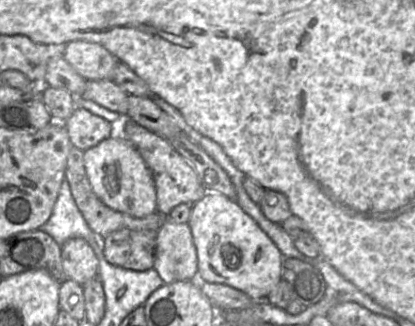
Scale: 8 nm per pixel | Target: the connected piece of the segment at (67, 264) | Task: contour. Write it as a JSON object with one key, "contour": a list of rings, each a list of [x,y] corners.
{"contour":[[[83,238],[66,240],[61,246],[61,260],[66,279],[84,285],[98,276],[98,259]]]}

